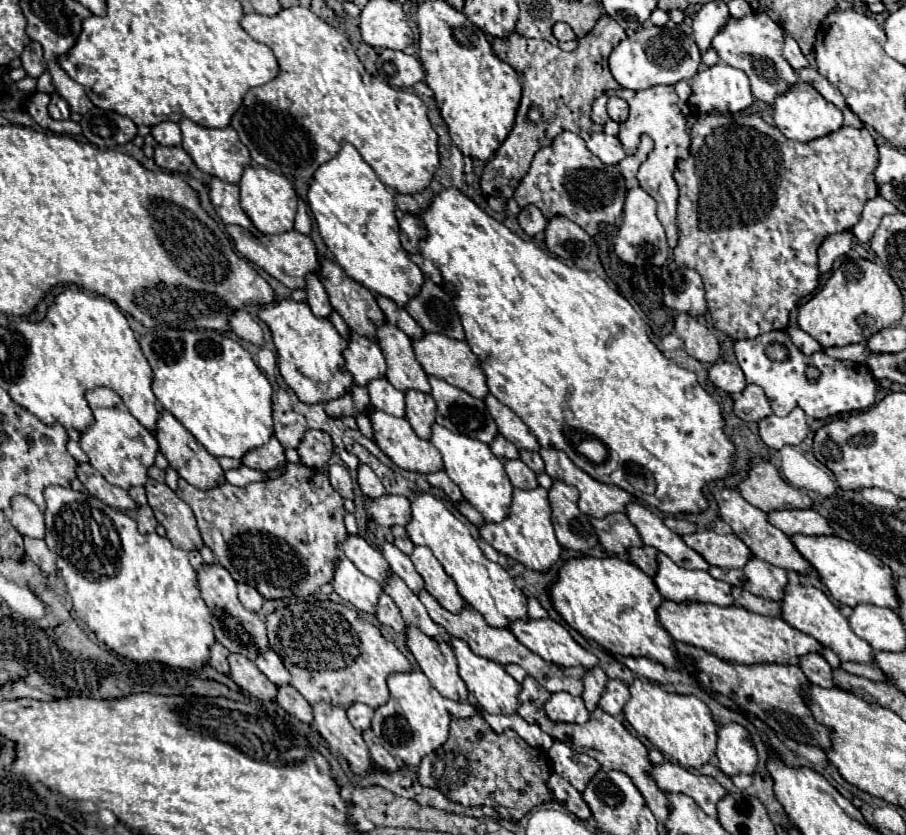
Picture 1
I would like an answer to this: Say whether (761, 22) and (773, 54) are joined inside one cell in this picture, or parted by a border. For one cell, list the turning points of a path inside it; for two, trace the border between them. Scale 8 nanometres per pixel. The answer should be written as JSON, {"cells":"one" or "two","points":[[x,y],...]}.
{"cells":"one","points":[[763,43]]}

